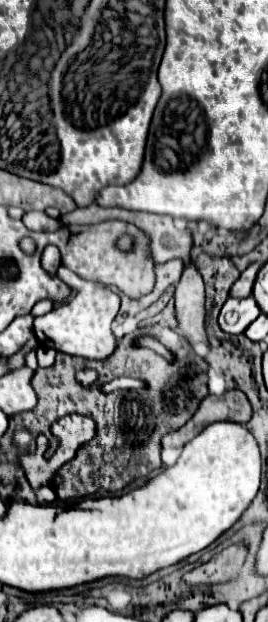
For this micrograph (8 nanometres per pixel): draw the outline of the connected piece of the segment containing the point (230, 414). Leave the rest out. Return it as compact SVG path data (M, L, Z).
M228 390L226 396L206 396L200 402L200 408L196 410L196 414L180 428L170 432L170 436L164 436L162 446L184 446L190 438L198 436L204 426L218 422L218 420L230 420L230 422L248 422L252 416L252 408L250 402L246 398L246 394L242 390Z

